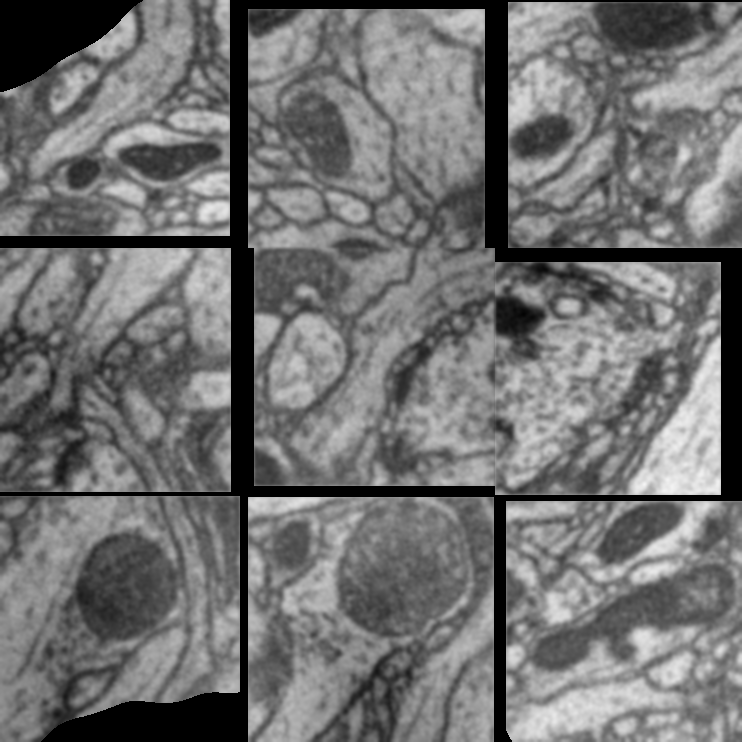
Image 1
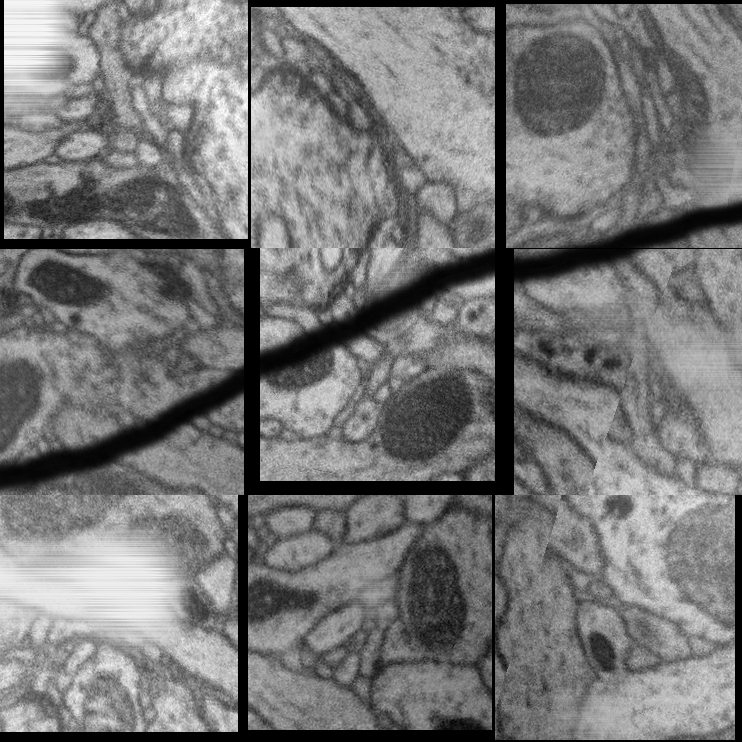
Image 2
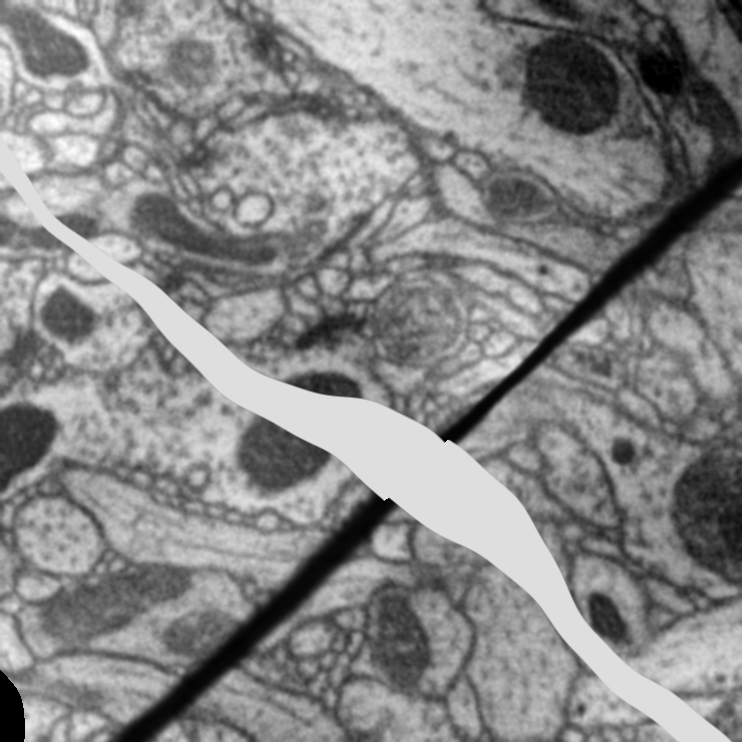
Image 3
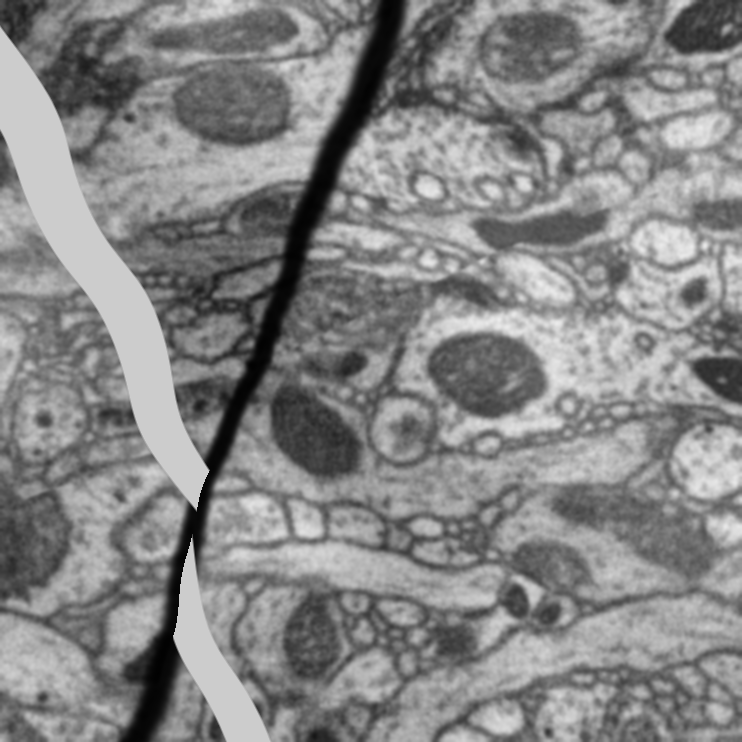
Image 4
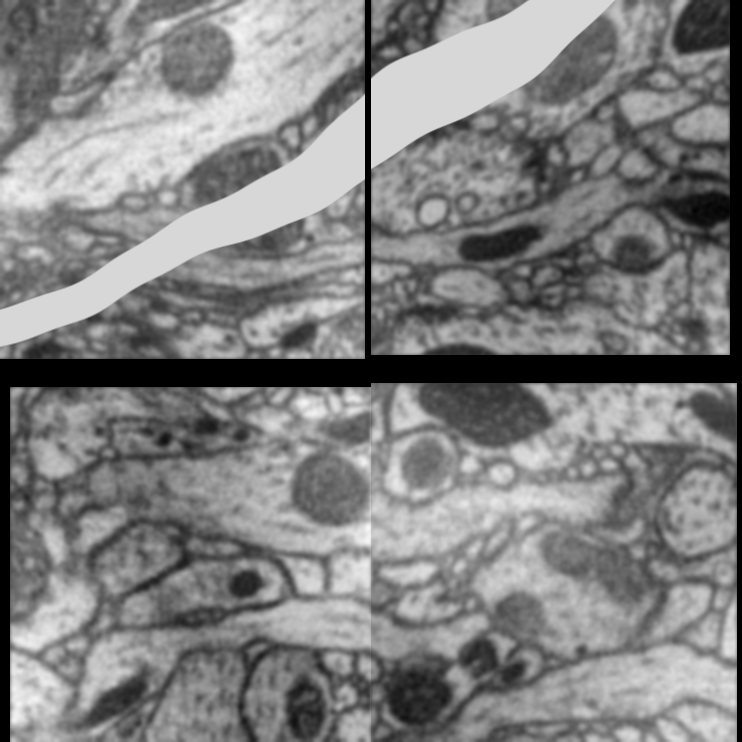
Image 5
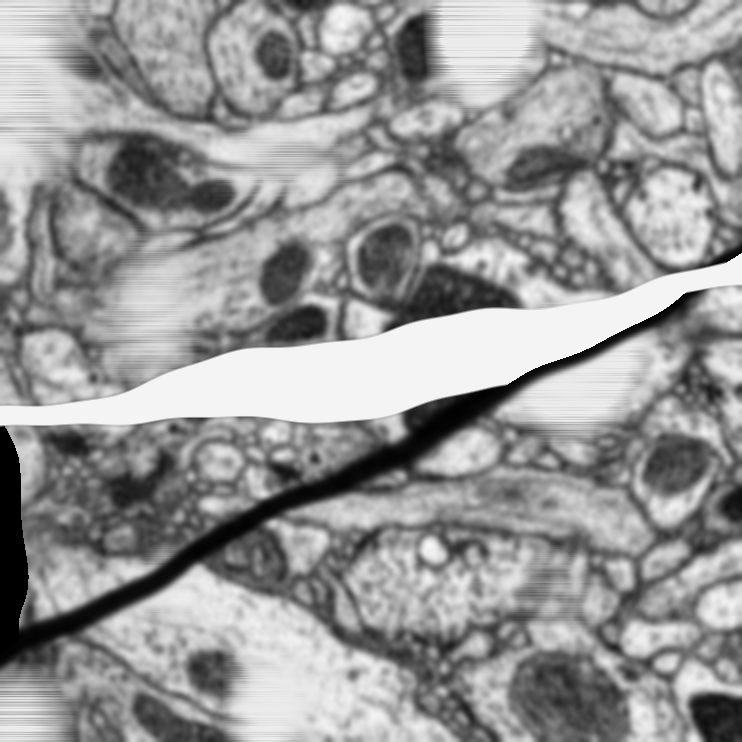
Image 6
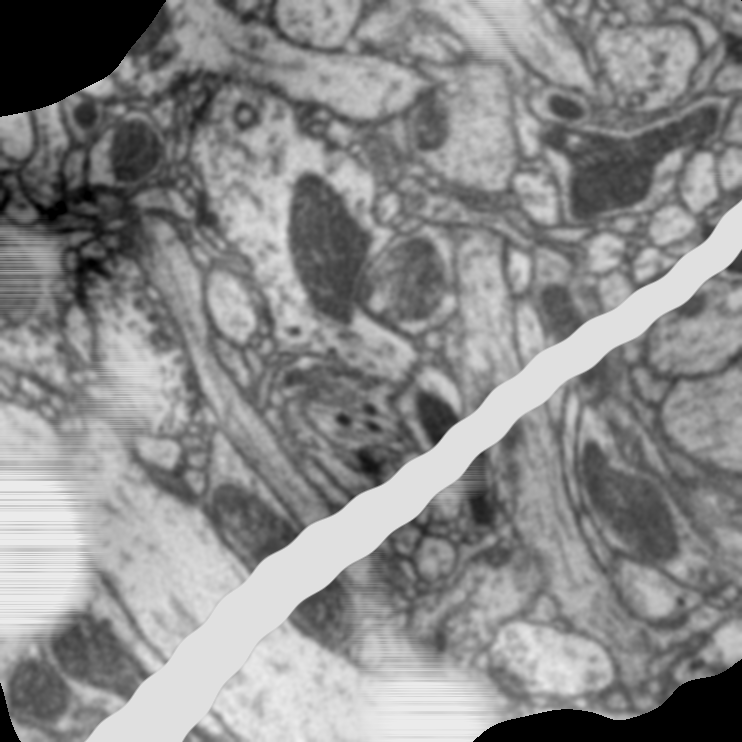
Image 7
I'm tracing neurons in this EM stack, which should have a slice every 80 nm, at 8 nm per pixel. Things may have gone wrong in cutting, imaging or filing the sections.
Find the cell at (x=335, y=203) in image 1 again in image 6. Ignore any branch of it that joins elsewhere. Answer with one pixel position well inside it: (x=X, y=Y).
(x=272, y=188)

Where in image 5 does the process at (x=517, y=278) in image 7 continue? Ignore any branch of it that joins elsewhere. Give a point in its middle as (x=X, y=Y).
(x=418, y=572)

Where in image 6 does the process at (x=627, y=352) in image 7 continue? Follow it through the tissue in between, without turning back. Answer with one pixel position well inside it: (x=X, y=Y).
(x=299, y=104)

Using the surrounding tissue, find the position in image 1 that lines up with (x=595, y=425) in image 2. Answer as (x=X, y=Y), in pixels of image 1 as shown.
(x=304, y=707)

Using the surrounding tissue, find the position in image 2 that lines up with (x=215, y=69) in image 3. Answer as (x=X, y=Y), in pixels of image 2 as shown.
(x=207, y=37)

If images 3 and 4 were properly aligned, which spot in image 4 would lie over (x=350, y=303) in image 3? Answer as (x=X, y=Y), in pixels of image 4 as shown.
(x=415, y=281)

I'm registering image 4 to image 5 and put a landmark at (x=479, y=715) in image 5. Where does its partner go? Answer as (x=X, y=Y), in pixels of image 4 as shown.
(x=520, y=659)

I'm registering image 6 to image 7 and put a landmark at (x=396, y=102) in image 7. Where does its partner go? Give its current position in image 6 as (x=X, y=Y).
(x=558, y=186)

